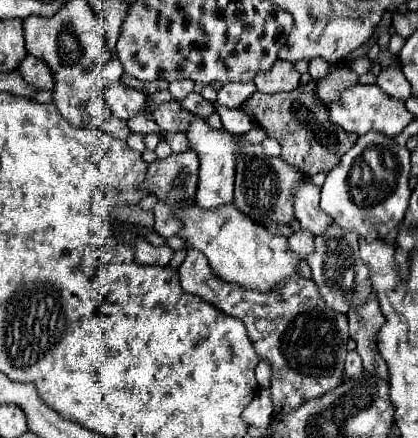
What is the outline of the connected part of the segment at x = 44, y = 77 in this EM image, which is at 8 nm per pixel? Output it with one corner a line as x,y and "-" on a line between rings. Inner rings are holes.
27,55
19,63
19,71
23,73
25,81
35,85
37,89
53,91
53,71
49,69
49,65
45,65
45,61
41,61
41,59
33,57
33,55

